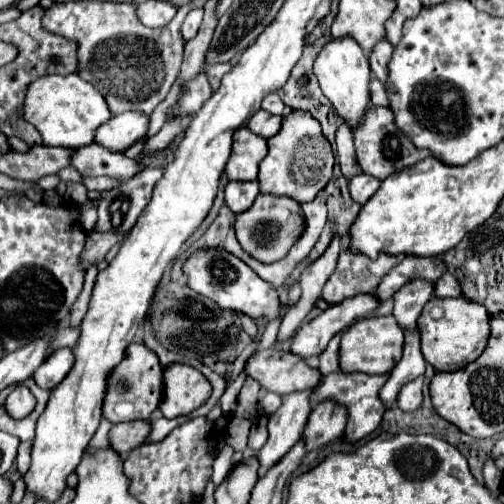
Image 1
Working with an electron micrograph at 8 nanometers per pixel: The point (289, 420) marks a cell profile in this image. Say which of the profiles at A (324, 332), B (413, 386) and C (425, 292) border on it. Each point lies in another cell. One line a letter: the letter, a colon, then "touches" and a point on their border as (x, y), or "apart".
A: apart
B: apart
C: apart

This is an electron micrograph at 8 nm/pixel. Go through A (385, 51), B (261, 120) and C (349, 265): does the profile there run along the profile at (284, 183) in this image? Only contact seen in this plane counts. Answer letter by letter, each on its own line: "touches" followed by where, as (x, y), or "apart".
A: apart
B: touches (279, 130)
C: apart

